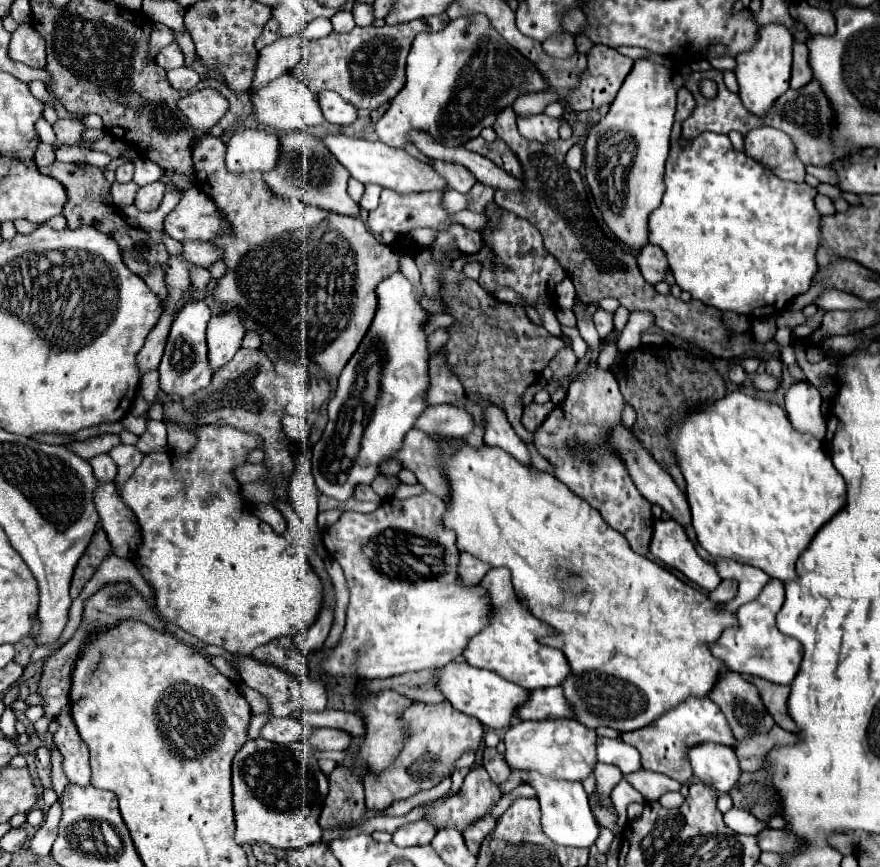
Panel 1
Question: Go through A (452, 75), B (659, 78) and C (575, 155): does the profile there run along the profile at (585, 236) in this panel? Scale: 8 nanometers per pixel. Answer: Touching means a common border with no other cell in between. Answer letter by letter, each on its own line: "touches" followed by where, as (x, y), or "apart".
A: touches (499, 113)
B: touches (623, 243)
C: touches (565, 158)

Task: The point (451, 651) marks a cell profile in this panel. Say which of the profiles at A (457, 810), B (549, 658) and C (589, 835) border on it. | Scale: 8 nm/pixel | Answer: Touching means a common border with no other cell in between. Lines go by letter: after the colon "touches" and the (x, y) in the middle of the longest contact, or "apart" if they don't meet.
A: apart
B: touches (488, 617)
C: apart

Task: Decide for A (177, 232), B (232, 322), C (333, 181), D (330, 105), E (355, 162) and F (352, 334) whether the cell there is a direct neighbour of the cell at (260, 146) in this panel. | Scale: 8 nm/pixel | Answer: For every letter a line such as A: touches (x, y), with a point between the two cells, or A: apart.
A: apart
B: apart
C: touches (279, 156)
D: apart
E: apart
F: touches (233, 173)

